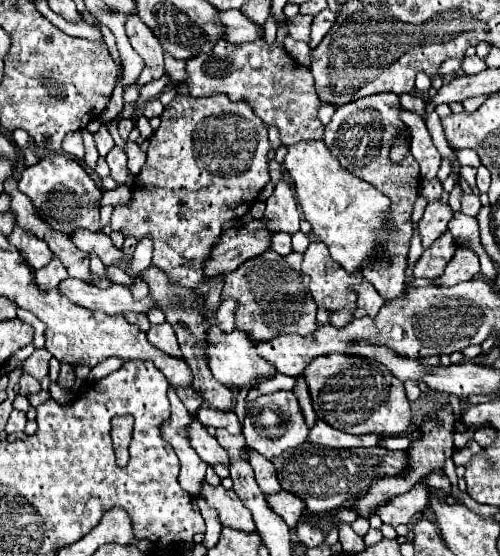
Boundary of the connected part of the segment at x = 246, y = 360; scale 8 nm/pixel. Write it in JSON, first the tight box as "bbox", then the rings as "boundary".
{"bbox":[206,326,276,388],"boundary":[[[208,326],[206,328],[206,346],[208,346],[208,366],[214,374],[214,378],[218,382],[222,382],[224,386],[234,386],[234,388],[240,388],[248,382],[254,382],[258,378],[270,378],[276,370],[266,362],[262,360],[258,354],[256,354],[256,348],[250,340],[250,336],[242,330],[232,330],[230,334],[222,332],[218,326]]]}

